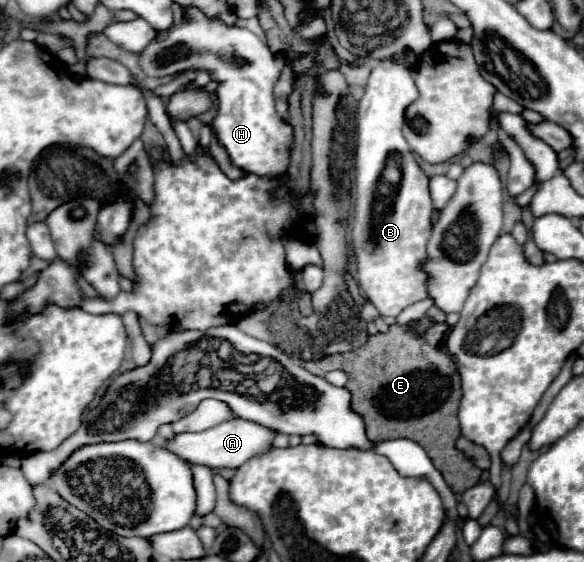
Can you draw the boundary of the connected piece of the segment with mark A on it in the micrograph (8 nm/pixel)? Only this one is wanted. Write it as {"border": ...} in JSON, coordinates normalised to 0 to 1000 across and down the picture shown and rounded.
{"border":[[[392,746],[372,760],[361,760],[344,770],[310,770],[296,785],[279,788],[279,792],[286,799],[293,799],[300,810],[307,810],[310,817],[317,817],[320,824],[344,824],[344,827],[354,827],[365,835],[378,835],[378,831],[413,831],[430,813],[454,810],[457,802],[467,799],[471,778],[474,778],[471,763],[461,763],[437,749]]]}

